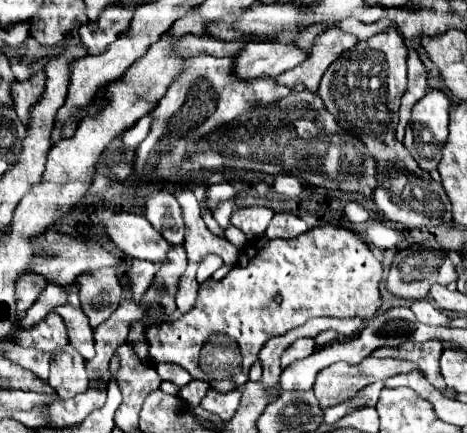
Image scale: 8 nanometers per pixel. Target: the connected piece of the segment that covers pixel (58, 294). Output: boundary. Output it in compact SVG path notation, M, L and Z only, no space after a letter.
M47 284L45 290L39 294L37 302L27 310L25 318L21 320L21 326L33 326L39 320L43 320L53 308L57 308L59 304L63 304L63 300L67 300L67 294L61 286L55 284Z

